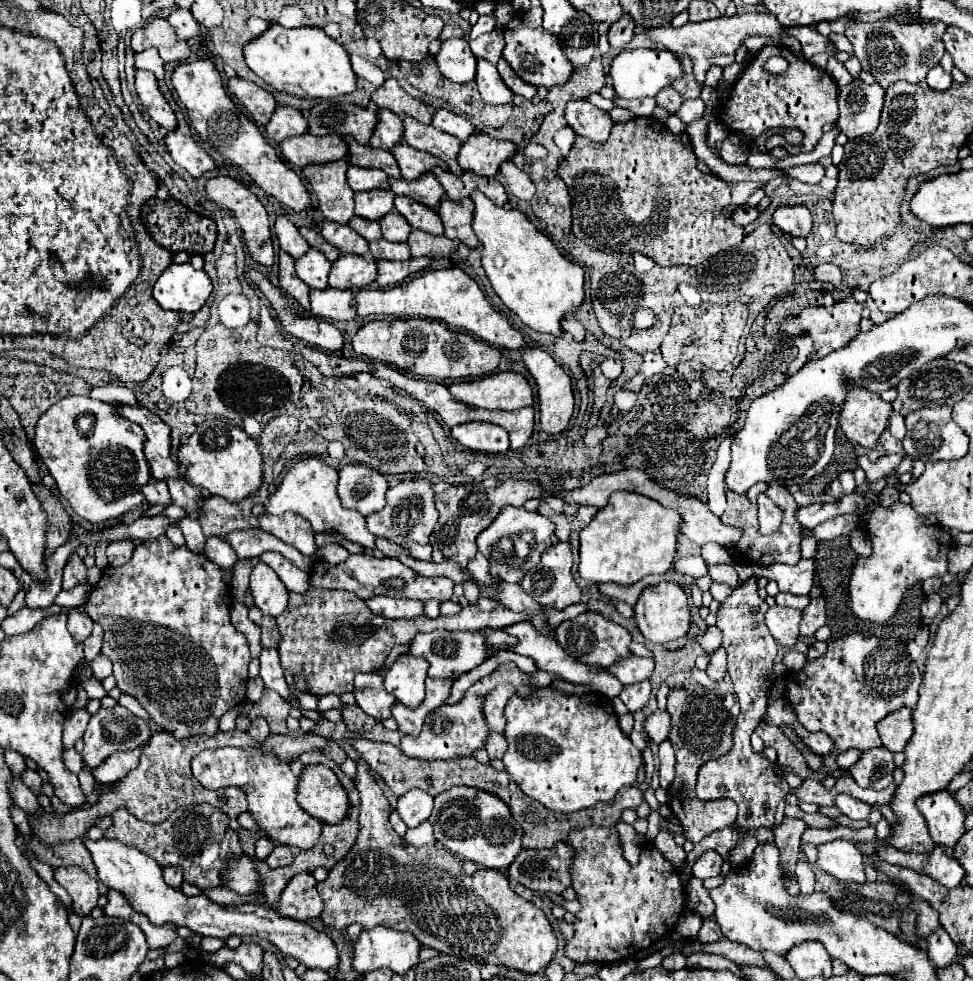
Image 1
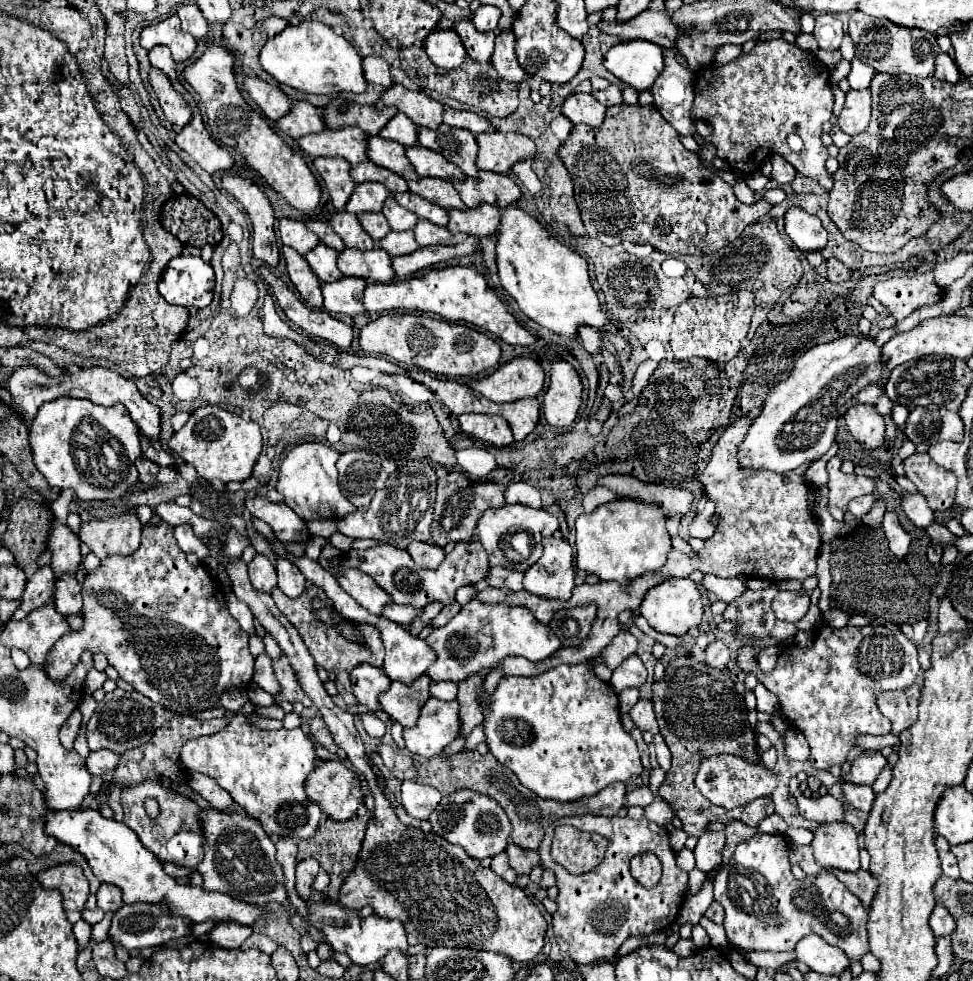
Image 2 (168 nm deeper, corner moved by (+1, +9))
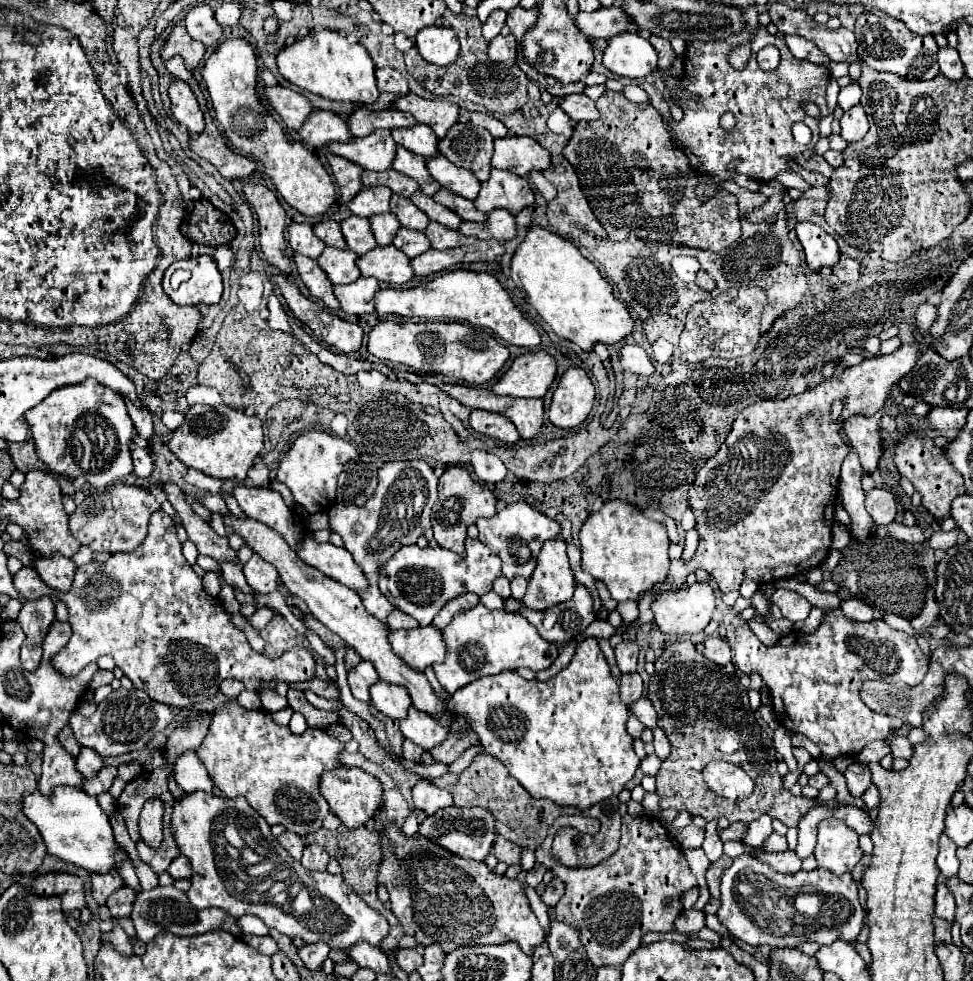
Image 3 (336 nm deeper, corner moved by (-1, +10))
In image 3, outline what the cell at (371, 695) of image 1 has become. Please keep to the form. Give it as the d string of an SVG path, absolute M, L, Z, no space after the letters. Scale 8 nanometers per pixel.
M359 662L355 668L349 670L349 676L347 676L347 682L349 682L353 696L357 700L365 700L365 702L371 700L369 698L369 686L375 684L375 680L379 680L379 676L369 662Z

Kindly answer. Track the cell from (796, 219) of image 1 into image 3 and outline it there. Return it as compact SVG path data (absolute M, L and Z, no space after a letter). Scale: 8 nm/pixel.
M799 222L795 226L797 238L803 244L805 256L807 256L807 266L811 270L821 270L823 266L833 268L839 262L839 246L833 236L829 236L823 228L811 224L811 222Z

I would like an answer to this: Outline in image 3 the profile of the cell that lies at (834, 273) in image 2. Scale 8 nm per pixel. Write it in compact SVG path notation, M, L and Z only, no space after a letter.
M841 256L839 264L833 268L835 276L841 280L841 282L853 282L853 280L859 280L861 274L859 274L859 262L849 258L849 256Z

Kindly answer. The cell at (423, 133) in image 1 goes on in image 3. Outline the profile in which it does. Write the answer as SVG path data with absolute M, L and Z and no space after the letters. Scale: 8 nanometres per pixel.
M455 124L455 128L439 140L439 150L455 166L471 170L481 182L485 182L491 172L493 140L495 138L485 128Z

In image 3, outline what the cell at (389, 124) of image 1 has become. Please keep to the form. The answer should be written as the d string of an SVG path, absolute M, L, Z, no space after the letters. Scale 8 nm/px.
M417 124L415 128L399 128L391 134L397 144L401 144L403 148L407 148L413 154L419 154L425 158L433 158L439 154L439 148L437 148L439 140L431 132L431 128L427 128L425 124Z

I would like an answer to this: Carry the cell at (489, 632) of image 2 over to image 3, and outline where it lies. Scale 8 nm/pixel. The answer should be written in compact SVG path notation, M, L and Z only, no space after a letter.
M483 604L455 614L451 624L443 628L443 638L447 644L447 658L443 664L435 664L433 670L447 694L487 674L499 674L501 670L515 670L521 666L535 672L545 670L559 656L559 648L543 640L527 618L507 610L487 610Z

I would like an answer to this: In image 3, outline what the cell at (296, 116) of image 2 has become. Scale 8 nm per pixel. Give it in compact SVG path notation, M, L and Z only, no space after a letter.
M315 110L315 114L309 116L307 124L303 124L303 128L297 134L303 138L303 142L315 148L327 146L331 142L353 140L353 134L345 118L341 118L335 112L327 112L327 110Z

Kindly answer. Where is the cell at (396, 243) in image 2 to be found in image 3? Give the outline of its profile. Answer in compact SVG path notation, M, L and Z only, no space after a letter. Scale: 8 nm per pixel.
M401 228L393 240L393 244L403 250L409 258L415 258L423 252L427 252L431 248L427 236L423 232L415 232L415 230L409 230L409 228Z

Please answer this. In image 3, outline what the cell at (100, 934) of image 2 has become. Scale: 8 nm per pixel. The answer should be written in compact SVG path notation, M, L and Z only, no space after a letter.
M57 786L51 796L43 796L39 790L23 794L23 814L37 826L47 846L47 852L69 862L81 866L89 872L111 872L115 868L115 850L119 850L113 830L109 824L109 816L101 810L95 796L89 796L81 788L75 786Z

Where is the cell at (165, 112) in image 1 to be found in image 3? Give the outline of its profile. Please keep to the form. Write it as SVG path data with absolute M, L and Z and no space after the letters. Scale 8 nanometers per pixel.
M175 80L169 86L169 96L171 96L171 112L177 118L177 122L185 124L191 134L201 134L205 128L205 120L189 84L183 80Z

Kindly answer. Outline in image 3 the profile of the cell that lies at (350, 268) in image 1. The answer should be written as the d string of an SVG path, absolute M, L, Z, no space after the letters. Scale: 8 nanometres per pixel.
M393 244L377 246L375 250L359 256L357 264L363 276L373 276L379 282L395 286L407 284L415 276L411 268L411 258L405 252L397 250Z

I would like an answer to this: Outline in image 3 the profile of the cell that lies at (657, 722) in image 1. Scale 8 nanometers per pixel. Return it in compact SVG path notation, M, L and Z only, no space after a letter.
M641 696L639 700L635 700L631 706L629 706L629 712L633 714L633 716L637 716L647 728L655 728L657 724L655 724L655 720L657 720L657 712L655 712L655 708L653 708L653 704L651 704L651 700L647 698L647 696Z

